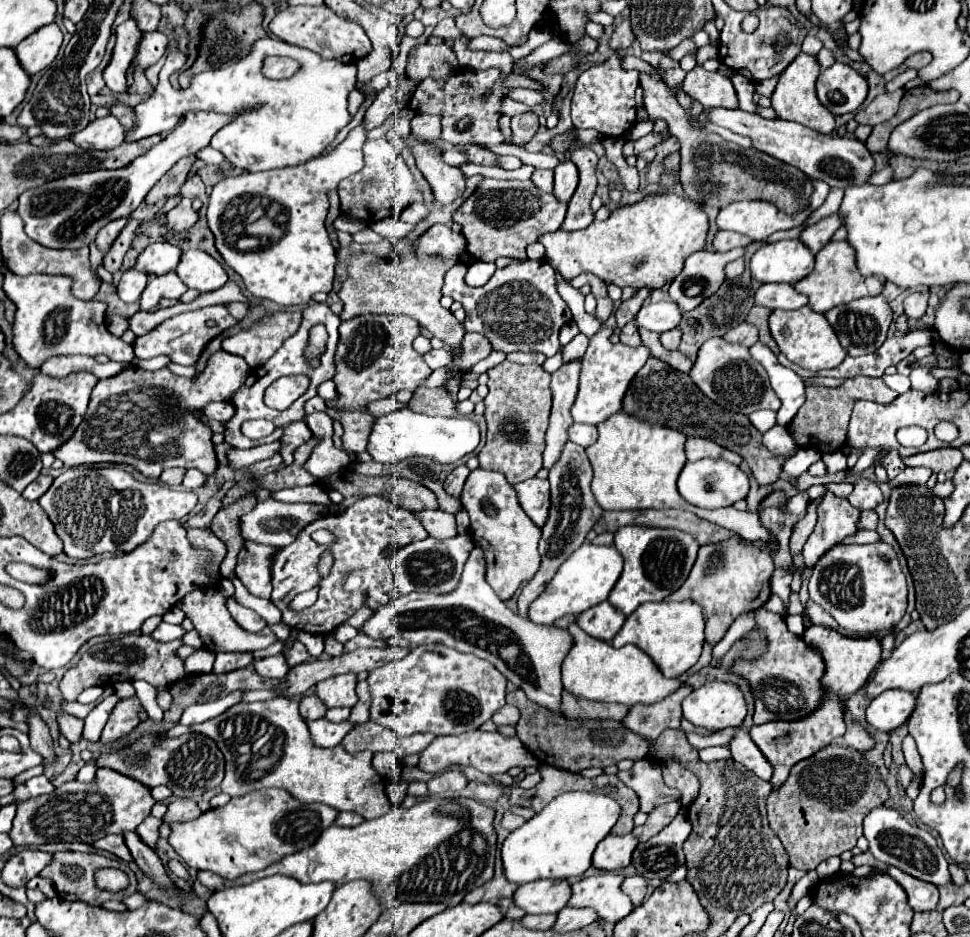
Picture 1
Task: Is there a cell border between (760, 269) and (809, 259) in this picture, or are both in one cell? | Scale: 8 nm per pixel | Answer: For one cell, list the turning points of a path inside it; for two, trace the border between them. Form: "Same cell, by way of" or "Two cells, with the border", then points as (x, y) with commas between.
Same cell, by way of (768, 259)

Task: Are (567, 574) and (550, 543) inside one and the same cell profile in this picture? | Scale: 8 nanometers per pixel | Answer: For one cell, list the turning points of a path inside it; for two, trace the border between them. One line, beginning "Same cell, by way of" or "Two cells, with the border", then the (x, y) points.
Two cells, with the border (527, 617), (531, 603), (548, 587), (549, 582), (555, 577), (557, 570), (563, 565), (563, 562), (586, 541)

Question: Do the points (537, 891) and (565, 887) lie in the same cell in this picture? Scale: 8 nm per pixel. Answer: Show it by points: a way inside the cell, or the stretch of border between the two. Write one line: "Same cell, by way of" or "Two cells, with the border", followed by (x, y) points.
Same cell, by way of (538, 892)

